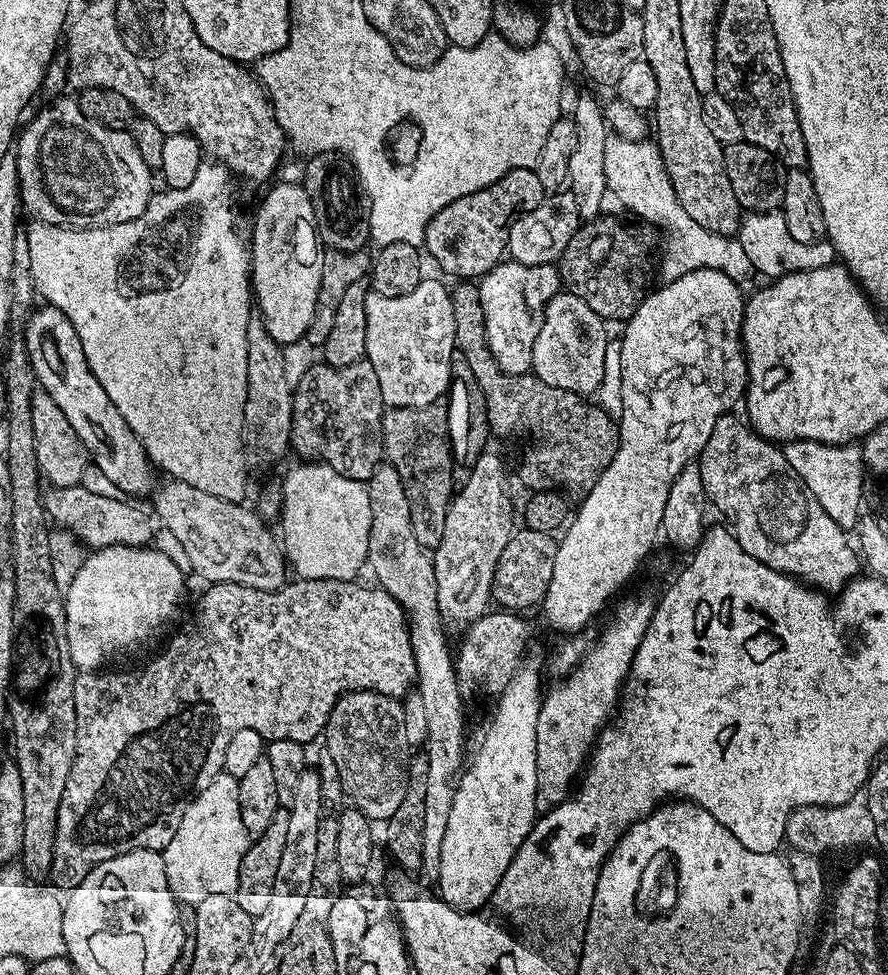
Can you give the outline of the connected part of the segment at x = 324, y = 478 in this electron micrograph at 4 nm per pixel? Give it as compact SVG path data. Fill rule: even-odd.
M300 462L282 480L284 501L278 525L284 531L282 551L302 580L352 582L365 567L370 546L370 494L362 480L351 480L329 464Z

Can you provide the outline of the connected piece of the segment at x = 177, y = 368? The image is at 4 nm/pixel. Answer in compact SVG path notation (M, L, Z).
M203 162L198 166L190 186L182 189L165 187L162 192L157 191L148 199L146 210L142 210L142 214L130 222L107 226L65 226L32 220L26 231L30 242L32 274L39 297L46 298L45 301L51 307L62 310L70 320L82 342L86 362L94 378L102 382L102 390L110 394L114 406L118 406L118 414L126 418L130 430L134 430L134 434L142 441L148 459L161 473L169 472L167 475L173 480L181 480L223 500L239 501L250 477L240 435L242 414L246 406L246 326L254 304L250 299L250 254L245 241L243 244L236 233L236 216L232 213L232 184L228 179L230 173L223 164Z

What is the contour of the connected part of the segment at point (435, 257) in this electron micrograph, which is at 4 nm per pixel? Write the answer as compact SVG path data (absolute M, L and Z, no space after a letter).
M512 168L502 178L498 178L490 186L478 190L474 194L466 194L454 202L450 202L430 222L424 231L423 251L432 255L432 260L444 272L449 272L456 278L479 278L485 272L490 271L495 264L505 259L508 250L508 235L510 226L517 216L534 210L544 201L546 193L542 182L538 182L538 174L535 168Z

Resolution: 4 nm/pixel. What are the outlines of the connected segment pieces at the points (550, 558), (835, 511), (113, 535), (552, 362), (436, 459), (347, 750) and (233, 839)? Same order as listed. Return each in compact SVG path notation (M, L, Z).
M521 527L519 531L509 535L508 545L506 550L502 550L502 558L498 558L492 578L492 599L504 610L524 610L520 608L532 608L535 604L537 607L543 601L554 574L557 537L550 532L526 527Z
M794 440L785 443L782 451L807 495L820 504L840 528L851 529L862 513L862 501L866 496L862 448L855 443L818 444L809 440Z
M75 484L65 488L49 487L43 493L43 501L48 520L53 525L71 532L82 545L89 549L109 548L115 544L143 548L153 543L153 517L149 513L148 517L142 509L135 508L132 505L135 503L129 502L127 499L117 498L115 495L105 494L103 491L92 491L81 487L80 484Z
M561 290L544 307L544 321L538 336L534 338L532 372L546 386L558 386L558 390L570 390L576 396L591 397L604 380L604 367L608 364L608 332L606 321L582 298L573 292Z
M443 399L430 402L421 408L388 408L382 418L382 442L384 443L384 456L387 463L398 470L398 478L402 478L402 490L406 490L406 503L410 505L410 526L414 530L414 538L418 538L421 548L434 550L442 542L442 530L446 530L446 514L448 504L454 495L454 461L452 455L451 438L448 435L448 406Z
M348 692L341 696L324 727L327 759L338 766L340 788L372 822L386 822L408 789L405 749L402 747L404 706L399 699L377 692Z
M220 772L186 806L186 814L182 814L182 822L178 822L178 830L174 830L174 838L168 843L166 863L172 895L188 906L210 898L210 894L233 895L249 843L246 826L242 826L242 810L238 810L238 780L229 772Z

